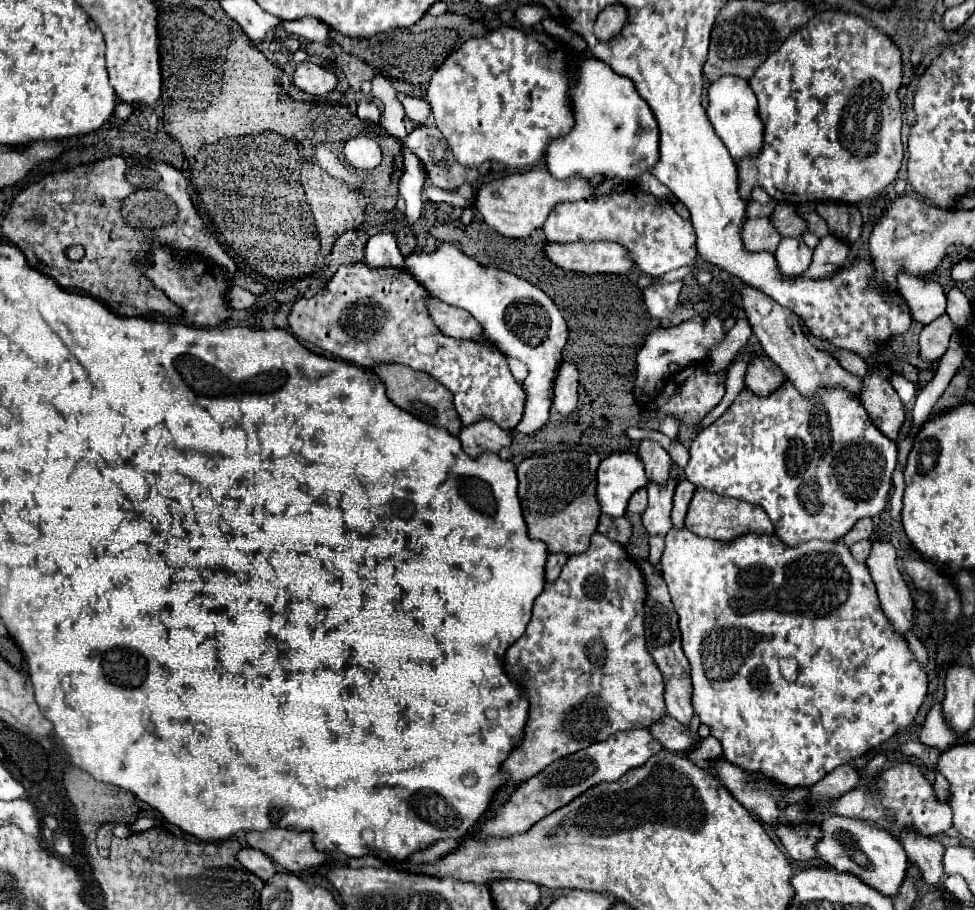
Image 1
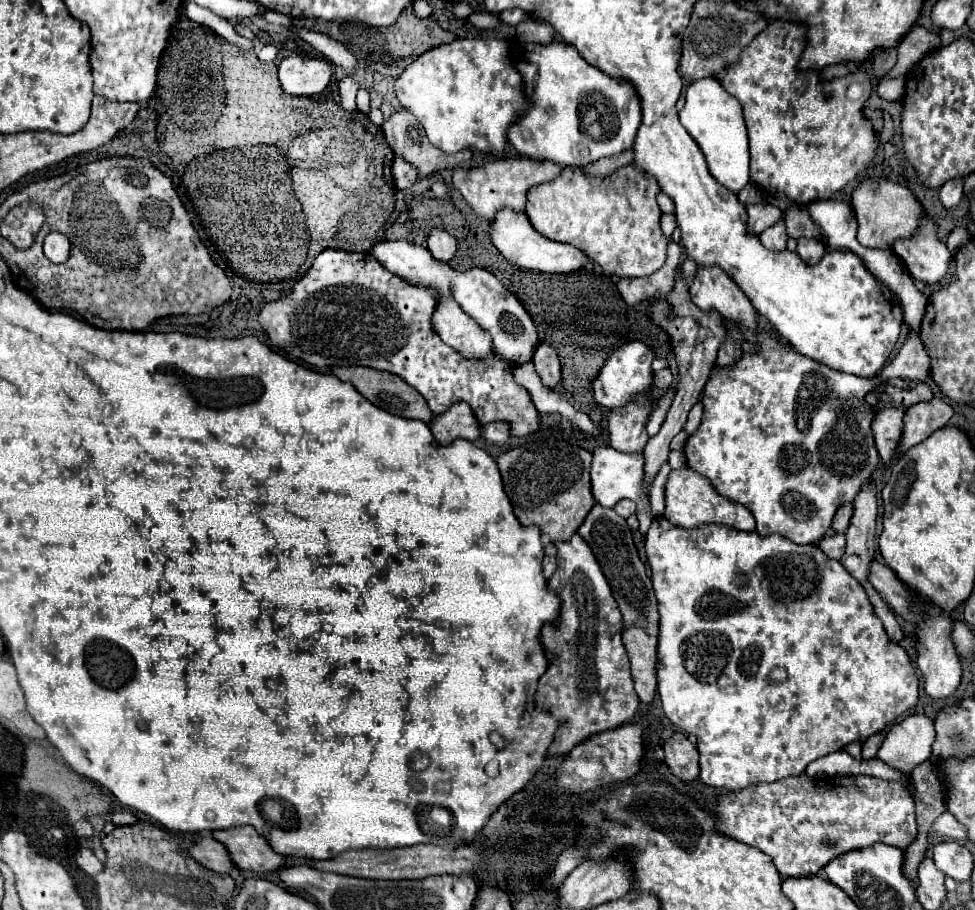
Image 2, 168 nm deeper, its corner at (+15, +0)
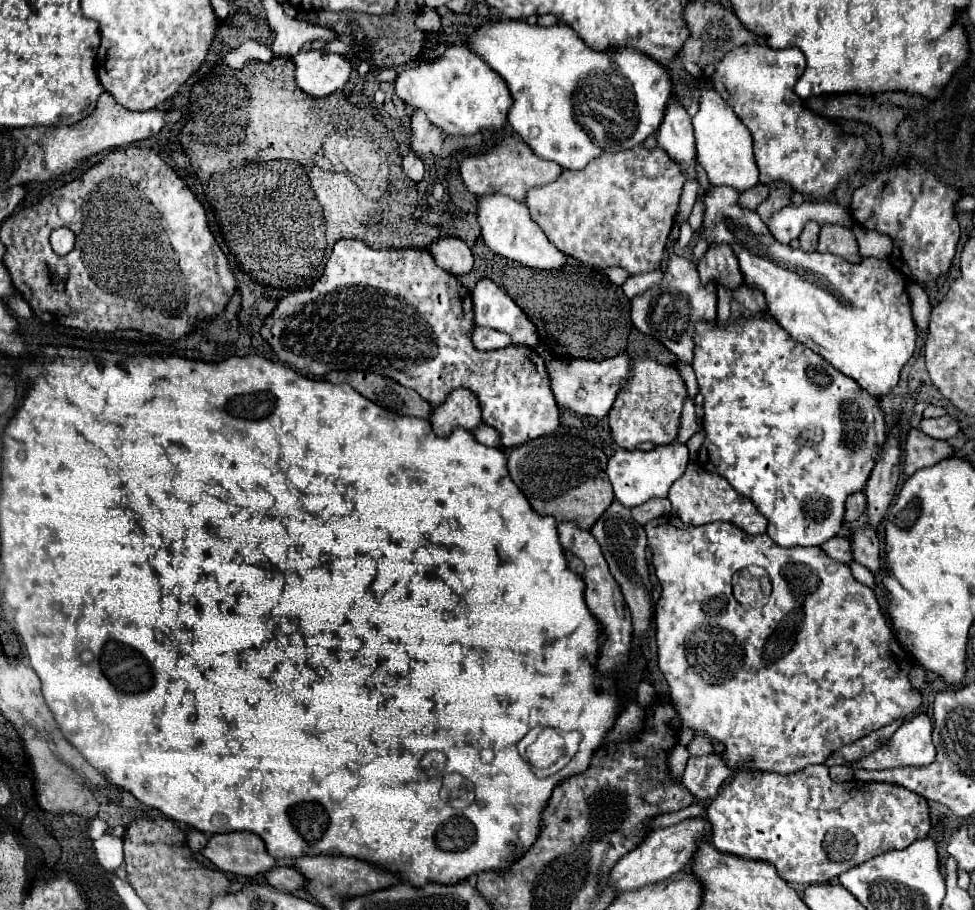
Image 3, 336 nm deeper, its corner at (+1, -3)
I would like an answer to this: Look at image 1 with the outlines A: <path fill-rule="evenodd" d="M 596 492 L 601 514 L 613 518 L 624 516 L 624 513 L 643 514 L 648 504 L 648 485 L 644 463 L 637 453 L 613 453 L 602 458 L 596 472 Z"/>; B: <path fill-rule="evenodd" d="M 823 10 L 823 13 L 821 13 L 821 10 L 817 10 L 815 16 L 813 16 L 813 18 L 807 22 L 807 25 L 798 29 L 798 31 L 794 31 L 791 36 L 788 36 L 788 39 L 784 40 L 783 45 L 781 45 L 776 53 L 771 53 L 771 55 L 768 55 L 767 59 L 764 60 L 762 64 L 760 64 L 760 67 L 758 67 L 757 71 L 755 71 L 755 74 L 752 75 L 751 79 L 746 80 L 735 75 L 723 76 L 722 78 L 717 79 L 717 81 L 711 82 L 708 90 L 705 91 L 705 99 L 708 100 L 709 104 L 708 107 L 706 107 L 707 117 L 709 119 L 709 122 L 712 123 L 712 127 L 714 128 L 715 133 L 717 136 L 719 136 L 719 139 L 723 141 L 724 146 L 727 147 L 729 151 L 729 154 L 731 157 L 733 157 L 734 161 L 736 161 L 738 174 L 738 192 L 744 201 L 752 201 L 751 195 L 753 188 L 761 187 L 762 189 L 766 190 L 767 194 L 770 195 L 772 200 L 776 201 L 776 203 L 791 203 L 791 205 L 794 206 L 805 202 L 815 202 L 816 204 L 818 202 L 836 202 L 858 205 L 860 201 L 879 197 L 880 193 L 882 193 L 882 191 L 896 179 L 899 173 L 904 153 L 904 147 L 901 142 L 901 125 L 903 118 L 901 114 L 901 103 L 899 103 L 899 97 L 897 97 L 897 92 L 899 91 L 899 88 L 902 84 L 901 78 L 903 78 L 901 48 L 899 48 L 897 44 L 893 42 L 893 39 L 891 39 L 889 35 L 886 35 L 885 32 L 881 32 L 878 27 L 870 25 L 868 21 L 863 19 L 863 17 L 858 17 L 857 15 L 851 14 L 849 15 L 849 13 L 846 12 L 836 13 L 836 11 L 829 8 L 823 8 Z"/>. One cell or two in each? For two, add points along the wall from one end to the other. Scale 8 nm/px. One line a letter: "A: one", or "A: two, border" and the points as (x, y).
A: two, border (645, 487), (641, 486), (628, 499), (626, 511)
B: two, border (748, 80), (757, 100), (757, 114), (763, 126), (762, 144), (758, 151), (736, 162)

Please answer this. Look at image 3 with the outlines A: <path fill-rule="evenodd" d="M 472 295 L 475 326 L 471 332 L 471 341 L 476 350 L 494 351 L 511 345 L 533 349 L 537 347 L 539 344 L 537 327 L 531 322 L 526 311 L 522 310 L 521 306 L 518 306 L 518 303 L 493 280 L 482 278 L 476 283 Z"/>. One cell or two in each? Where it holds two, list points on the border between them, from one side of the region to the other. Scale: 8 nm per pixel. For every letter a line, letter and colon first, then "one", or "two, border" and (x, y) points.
A: two, border (475, 325), (492, 327), (506, 333), (510, 337), (511, 344)

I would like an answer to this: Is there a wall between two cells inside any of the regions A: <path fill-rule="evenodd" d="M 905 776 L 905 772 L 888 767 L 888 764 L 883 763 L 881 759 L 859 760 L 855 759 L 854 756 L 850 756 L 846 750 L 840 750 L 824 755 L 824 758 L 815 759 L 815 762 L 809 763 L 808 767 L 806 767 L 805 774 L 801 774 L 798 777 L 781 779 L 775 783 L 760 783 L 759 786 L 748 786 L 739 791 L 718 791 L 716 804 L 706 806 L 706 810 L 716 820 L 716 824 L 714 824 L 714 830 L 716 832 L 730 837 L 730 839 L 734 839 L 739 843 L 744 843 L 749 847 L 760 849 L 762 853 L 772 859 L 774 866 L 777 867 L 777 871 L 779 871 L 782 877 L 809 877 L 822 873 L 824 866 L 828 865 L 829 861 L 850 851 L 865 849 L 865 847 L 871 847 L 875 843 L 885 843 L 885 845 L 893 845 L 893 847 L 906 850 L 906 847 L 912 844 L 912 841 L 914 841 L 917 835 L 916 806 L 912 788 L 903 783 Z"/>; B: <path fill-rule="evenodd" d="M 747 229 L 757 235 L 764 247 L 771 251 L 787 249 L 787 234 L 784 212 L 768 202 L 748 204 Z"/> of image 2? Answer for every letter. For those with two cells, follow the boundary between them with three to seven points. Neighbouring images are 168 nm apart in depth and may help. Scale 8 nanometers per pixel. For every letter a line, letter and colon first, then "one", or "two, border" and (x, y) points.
A: two, border (804, 774), (809, 777), (824, 774), (868, 774), (902, 782)
B: two, border (783, 217), (764, 228), (757, 235)

